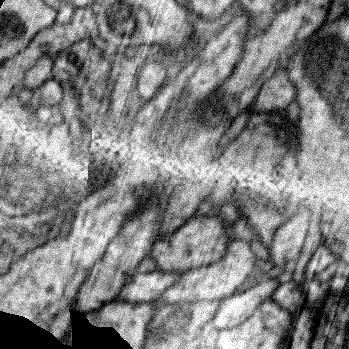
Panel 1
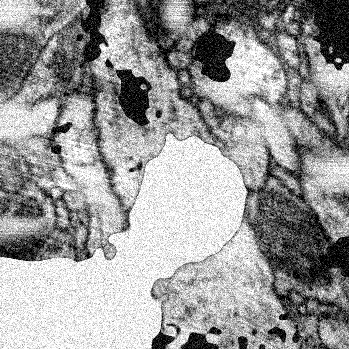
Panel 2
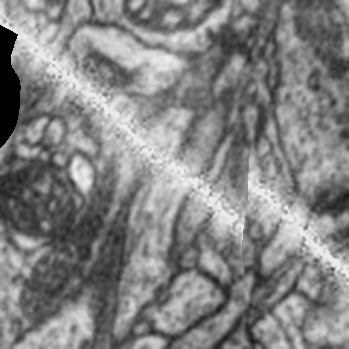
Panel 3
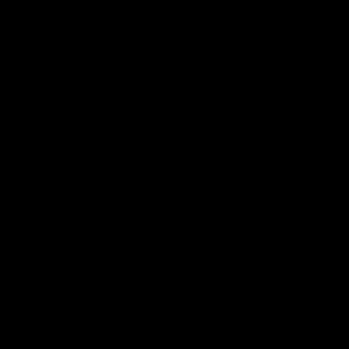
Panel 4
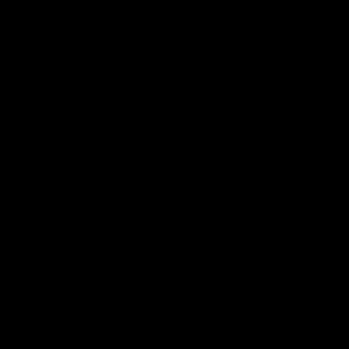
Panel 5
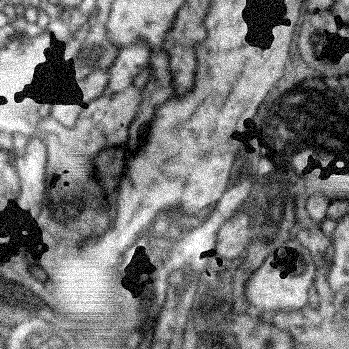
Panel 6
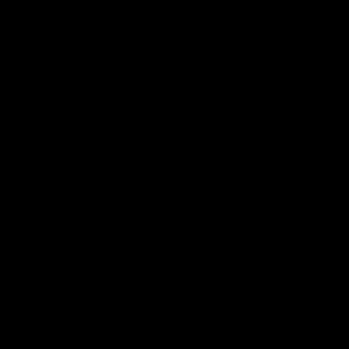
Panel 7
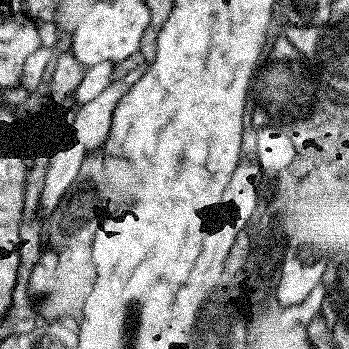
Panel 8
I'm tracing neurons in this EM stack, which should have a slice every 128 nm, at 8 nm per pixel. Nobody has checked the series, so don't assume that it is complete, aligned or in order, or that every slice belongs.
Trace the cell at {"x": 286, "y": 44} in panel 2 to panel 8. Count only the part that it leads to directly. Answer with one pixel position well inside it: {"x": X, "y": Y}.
{"x": 33, "y": 72}

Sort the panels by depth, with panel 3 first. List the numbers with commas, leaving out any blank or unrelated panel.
3, 1, 6, 8, 2

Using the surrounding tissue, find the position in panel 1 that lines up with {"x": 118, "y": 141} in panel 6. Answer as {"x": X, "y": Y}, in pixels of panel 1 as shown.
{"x": 207, "y": 213}

